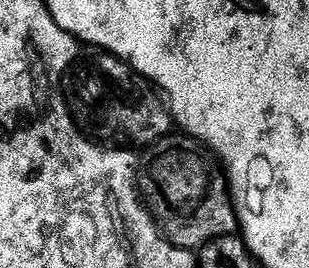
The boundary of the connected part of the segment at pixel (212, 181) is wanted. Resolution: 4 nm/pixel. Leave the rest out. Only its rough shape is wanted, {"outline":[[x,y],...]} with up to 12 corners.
{"outline":[[170,134],[135,164],[166,240],[199,250],[238,231],[222,165]]}

